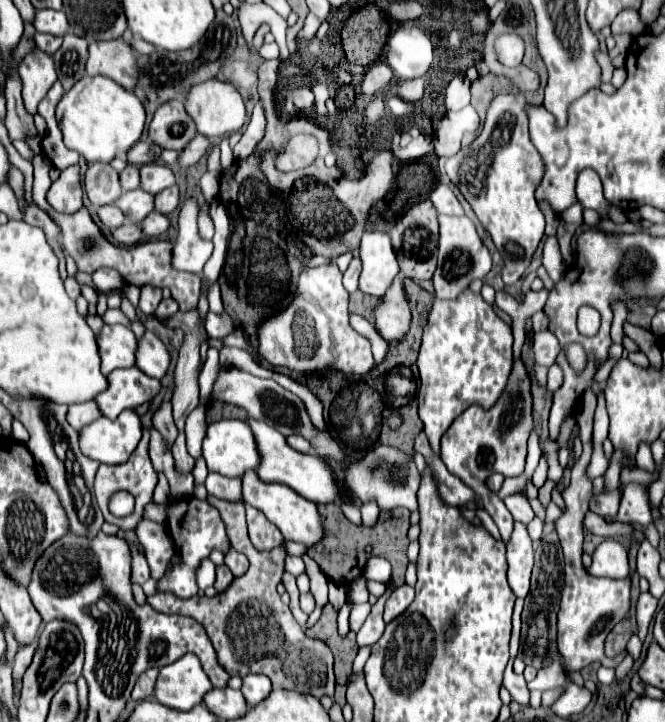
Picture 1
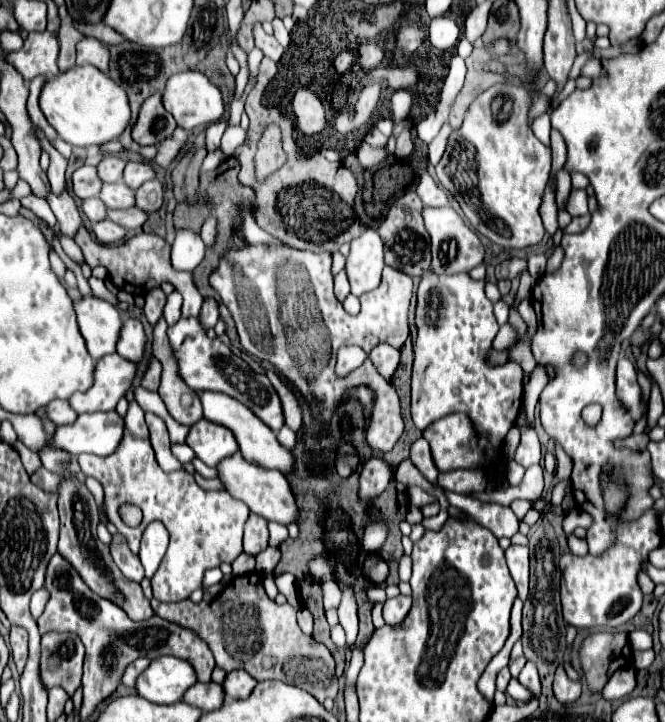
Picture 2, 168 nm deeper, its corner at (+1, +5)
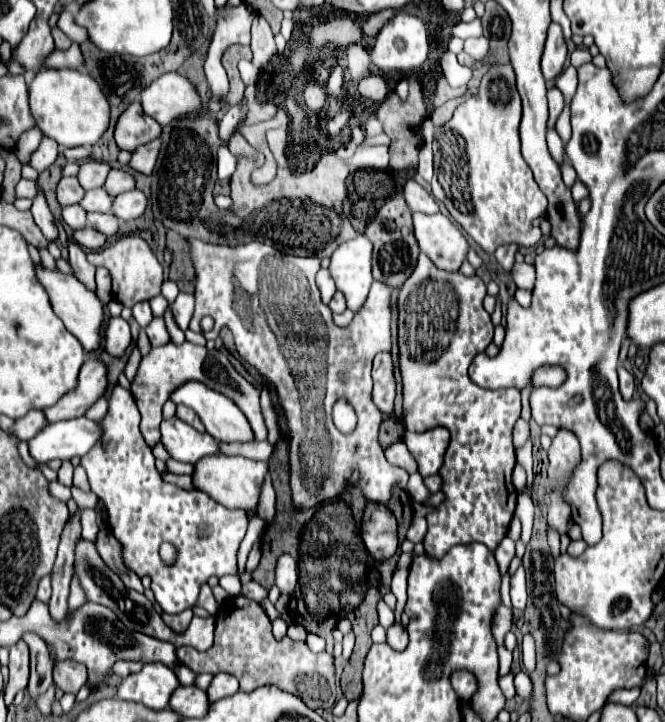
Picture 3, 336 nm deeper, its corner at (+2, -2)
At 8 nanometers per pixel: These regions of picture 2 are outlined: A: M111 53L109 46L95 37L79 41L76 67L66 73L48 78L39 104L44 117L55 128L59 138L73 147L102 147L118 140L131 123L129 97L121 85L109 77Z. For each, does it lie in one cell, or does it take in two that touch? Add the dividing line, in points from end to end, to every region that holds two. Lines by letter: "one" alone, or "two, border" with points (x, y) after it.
A: two, border (76, 66), (92, 64), (107, 74)

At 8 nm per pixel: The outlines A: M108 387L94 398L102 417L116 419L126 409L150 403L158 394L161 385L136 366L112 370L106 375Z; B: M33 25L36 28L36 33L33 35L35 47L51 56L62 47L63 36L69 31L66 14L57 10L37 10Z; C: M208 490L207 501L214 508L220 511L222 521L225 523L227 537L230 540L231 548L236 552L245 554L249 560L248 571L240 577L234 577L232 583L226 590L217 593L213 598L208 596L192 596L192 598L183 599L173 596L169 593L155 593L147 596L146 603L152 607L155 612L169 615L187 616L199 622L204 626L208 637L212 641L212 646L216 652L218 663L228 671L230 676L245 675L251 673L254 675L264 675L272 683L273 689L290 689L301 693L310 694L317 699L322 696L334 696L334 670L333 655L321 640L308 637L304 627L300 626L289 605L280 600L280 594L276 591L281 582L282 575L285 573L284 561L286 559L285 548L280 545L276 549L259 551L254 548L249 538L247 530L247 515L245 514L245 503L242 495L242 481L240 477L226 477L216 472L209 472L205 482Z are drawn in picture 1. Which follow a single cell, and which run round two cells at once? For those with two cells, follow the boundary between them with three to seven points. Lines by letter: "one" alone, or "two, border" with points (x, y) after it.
A: one
B: two, border (36, 32), (42, 31), (62, 37)
C: two, border (208, 494), (210, 493), (223, 500), (242, 501)

